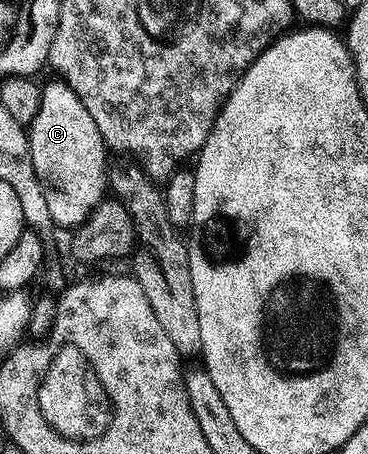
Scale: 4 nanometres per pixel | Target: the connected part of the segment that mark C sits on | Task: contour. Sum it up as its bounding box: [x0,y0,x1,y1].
[26,80,109,226]

